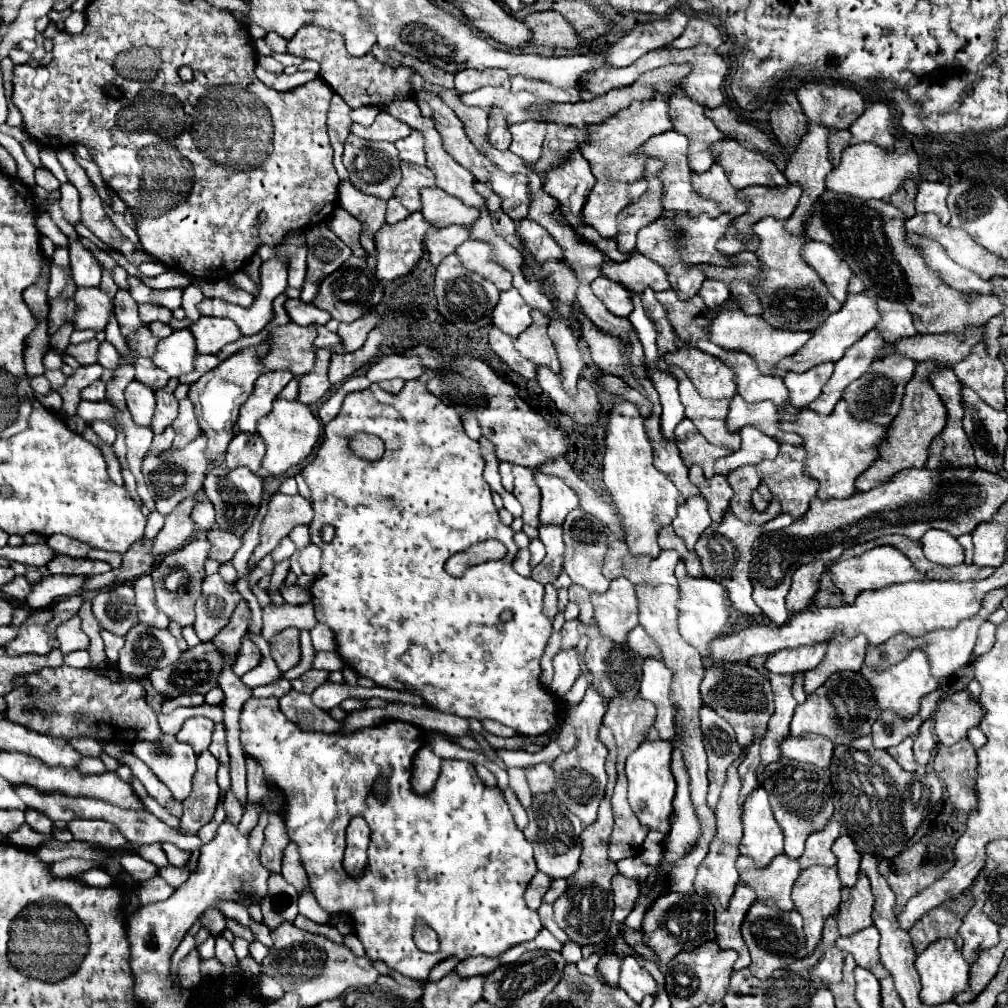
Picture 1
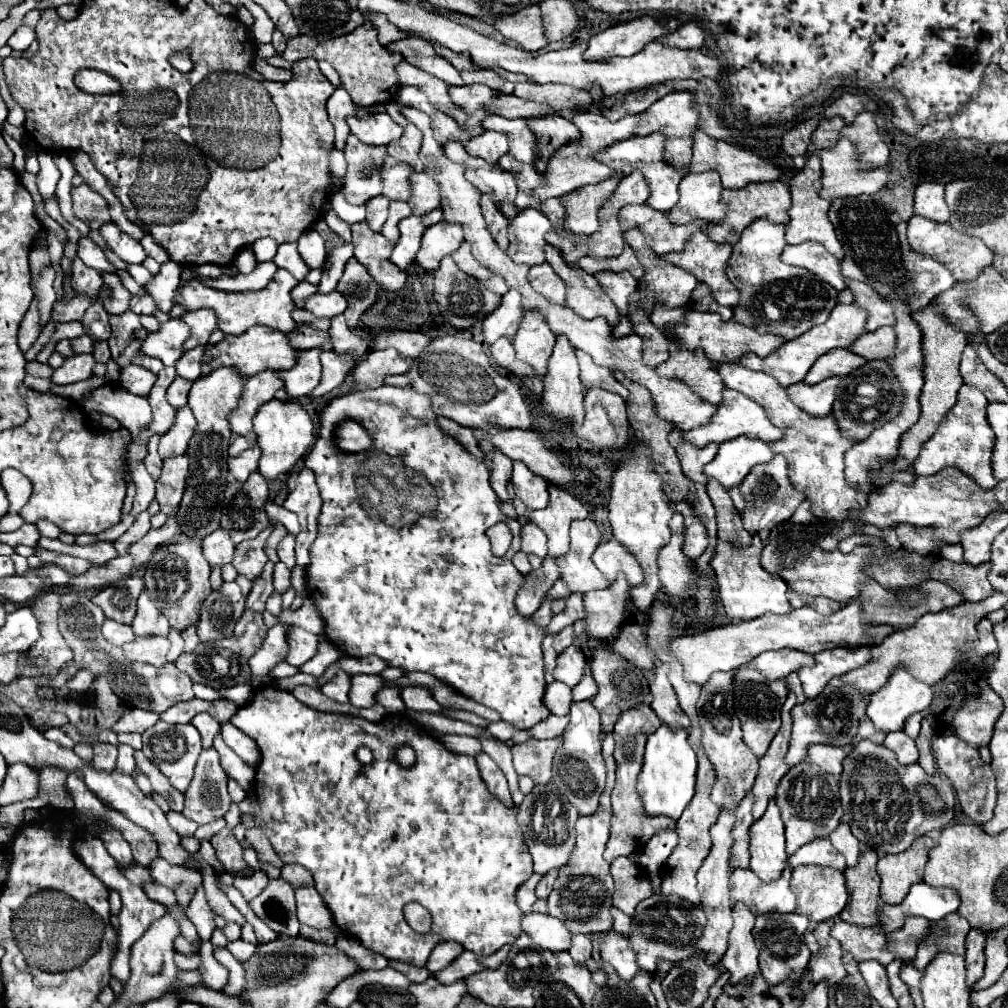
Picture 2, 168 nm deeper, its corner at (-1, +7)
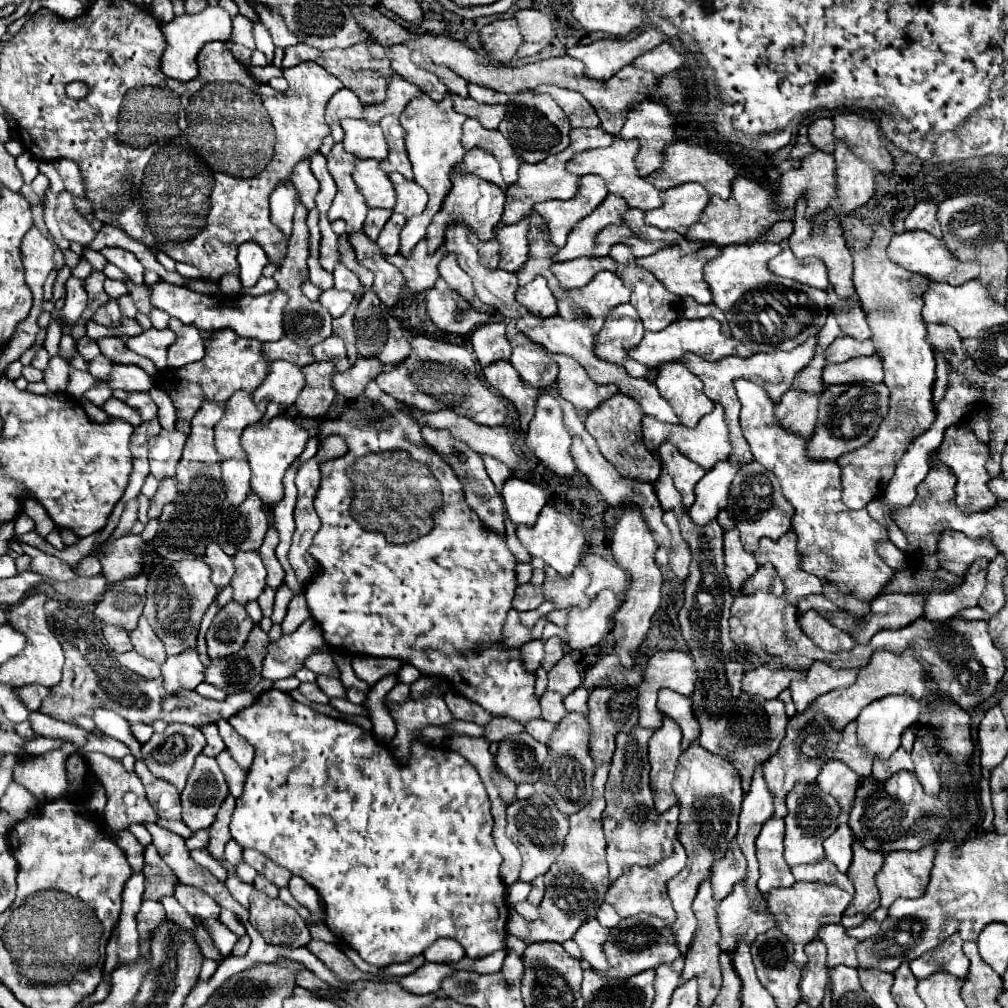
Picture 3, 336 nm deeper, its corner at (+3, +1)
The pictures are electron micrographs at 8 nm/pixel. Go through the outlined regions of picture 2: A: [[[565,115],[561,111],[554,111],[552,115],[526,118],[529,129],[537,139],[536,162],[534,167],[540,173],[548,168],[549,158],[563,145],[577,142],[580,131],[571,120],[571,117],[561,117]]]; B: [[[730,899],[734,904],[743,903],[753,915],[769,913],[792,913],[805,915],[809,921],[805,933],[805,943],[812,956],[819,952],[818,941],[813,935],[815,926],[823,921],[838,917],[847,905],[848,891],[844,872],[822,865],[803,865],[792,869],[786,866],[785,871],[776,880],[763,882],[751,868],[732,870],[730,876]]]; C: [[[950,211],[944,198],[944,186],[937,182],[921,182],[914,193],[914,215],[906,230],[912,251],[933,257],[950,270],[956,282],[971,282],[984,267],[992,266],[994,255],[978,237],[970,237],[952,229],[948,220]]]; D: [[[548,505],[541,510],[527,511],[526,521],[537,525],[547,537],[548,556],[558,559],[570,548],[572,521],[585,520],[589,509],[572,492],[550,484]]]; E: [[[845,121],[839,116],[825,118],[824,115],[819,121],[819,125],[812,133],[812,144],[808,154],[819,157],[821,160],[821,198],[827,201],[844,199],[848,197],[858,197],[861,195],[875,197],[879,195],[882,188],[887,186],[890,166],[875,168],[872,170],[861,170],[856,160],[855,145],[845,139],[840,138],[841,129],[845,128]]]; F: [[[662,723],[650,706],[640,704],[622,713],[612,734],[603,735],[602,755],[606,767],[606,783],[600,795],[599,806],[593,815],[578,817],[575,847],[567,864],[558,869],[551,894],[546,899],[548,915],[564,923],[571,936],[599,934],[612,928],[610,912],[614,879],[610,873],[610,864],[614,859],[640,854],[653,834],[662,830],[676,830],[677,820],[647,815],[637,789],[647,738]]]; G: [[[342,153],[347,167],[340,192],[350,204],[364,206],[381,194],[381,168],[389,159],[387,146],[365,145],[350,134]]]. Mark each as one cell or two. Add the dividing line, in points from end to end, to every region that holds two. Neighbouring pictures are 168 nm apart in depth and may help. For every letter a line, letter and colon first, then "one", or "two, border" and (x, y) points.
A: one
B: two, border (792, 869), (789, 885), (795, 895), (796, 911)
C: two, border (914, 214), (930, 218), (936, 222), (947, 223)
D: one
E: two, border (839, 137), (833, 146), (827, 148), (817, 148), (811, 145)
F: two, border (612, 734), (615, 781), (609, 797), (609, 837), (603, 851), (603, 857), (609, 864)
G: one

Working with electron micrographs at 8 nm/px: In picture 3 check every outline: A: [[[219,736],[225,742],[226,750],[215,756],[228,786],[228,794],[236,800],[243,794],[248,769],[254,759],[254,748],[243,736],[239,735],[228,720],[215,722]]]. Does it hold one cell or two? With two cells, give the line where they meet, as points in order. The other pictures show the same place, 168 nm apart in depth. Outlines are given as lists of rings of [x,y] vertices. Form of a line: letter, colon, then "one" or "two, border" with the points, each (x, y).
A: two, border (226, 749), (232, 759), (246, 772)

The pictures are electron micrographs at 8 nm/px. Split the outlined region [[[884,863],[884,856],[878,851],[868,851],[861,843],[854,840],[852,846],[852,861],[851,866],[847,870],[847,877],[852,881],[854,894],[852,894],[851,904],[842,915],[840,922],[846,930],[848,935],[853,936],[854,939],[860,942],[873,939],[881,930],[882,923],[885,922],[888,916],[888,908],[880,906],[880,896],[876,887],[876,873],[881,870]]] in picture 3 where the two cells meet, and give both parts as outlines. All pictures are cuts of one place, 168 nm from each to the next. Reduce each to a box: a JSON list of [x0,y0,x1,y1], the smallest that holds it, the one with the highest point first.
[[840,840,883,930],[848,907,888,942]]

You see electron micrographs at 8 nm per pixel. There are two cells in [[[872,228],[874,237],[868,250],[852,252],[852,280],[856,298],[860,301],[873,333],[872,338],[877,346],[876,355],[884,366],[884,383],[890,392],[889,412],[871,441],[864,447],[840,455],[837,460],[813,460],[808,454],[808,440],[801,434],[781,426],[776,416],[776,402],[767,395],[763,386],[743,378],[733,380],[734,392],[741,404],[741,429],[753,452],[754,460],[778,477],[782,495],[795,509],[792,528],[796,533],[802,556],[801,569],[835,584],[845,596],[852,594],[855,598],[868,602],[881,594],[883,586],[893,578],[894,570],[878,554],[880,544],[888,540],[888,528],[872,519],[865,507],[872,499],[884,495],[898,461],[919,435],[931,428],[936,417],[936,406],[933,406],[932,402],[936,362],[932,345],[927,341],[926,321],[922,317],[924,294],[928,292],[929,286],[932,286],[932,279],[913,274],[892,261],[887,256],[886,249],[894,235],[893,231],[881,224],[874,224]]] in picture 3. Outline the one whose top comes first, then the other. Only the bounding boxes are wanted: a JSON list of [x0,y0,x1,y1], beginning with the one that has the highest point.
[[836,224,936,510],[733,378,894,602]]

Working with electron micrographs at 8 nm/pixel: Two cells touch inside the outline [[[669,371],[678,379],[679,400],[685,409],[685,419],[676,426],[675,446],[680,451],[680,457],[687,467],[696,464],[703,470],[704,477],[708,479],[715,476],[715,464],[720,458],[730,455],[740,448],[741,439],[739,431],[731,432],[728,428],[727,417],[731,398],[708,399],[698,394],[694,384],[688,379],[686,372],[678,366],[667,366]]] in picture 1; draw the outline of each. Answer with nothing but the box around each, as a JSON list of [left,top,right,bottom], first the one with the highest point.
[[667,365,741,450],[675,419,733,479]]

